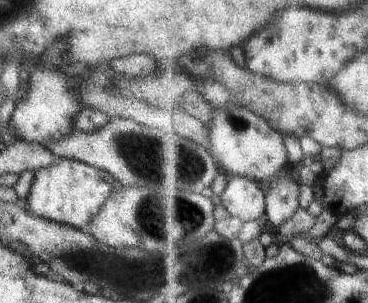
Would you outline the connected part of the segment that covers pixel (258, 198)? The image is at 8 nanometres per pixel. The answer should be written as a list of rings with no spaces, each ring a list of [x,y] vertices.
[[[230,176],[228,189],[220,196],[221,202],[234,217],[243,221],[266,220],[267,192],[262,183],[244,176]]]

